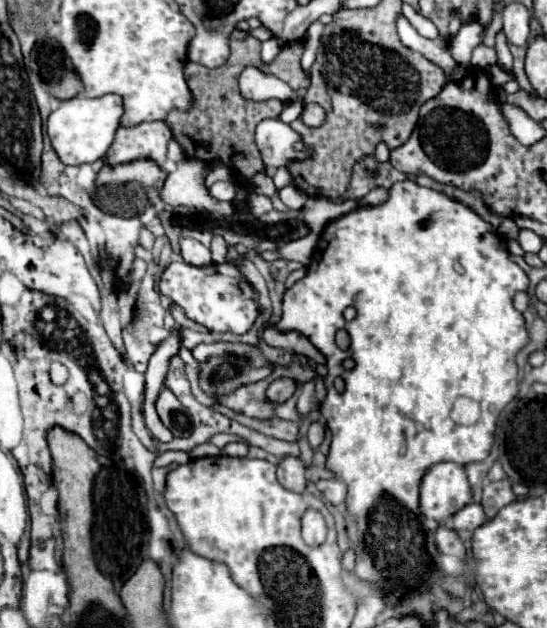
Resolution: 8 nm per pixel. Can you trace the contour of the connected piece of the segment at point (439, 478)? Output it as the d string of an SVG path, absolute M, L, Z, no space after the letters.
M434 463L420 481L420 511L434 521L450 519L472 501L466 471L458 463Z

